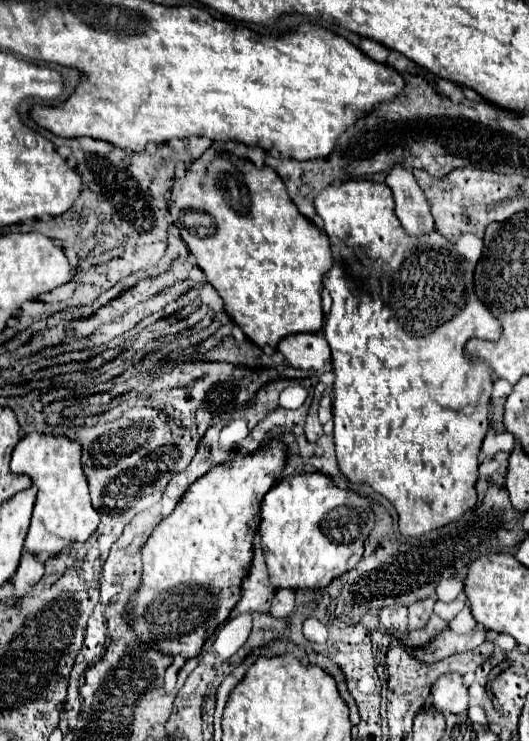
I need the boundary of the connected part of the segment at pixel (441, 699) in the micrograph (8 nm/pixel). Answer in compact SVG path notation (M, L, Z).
M449 673L439 677L439 681L435 681L435 685L431 687L431 695L433 695L433 707L439 713L465 713L467 711L467 687L461 681L461 675L457 673Z

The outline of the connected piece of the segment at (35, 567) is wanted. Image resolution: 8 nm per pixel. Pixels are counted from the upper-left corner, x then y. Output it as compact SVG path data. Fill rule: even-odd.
M23 553L17 573L13 575L15 597L25 597L27 593L31 593L31 589L39 583L41 577L43 577L43 563L37 561L37 557Z

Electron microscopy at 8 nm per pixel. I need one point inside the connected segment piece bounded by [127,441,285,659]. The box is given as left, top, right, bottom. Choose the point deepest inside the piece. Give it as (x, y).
(193, 563)

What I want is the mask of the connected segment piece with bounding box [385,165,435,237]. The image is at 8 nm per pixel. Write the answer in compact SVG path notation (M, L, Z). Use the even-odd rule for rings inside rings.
M395 165L393 171L387 175L385 183L389 185L395 197L397 219L401 221L403 229L411 237L419 237L435 231L435 223L433 223L427 199L419 189L411 171L407 171L401 165Z

